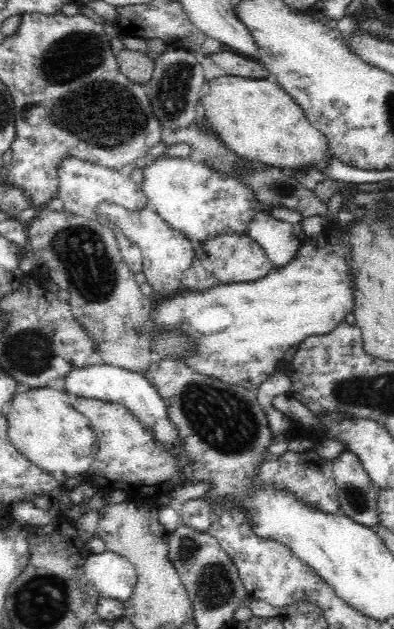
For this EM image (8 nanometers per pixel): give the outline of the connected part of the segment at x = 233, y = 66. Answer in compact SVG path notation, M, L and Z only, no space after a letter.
M228 50L211 53L208 56L220 69L226 71L226 75L265 80L265 77L269 74L262 68L260 61L254 61Z

